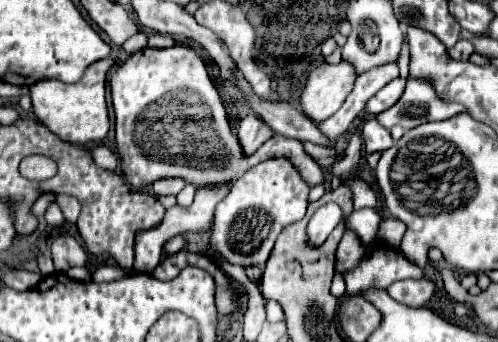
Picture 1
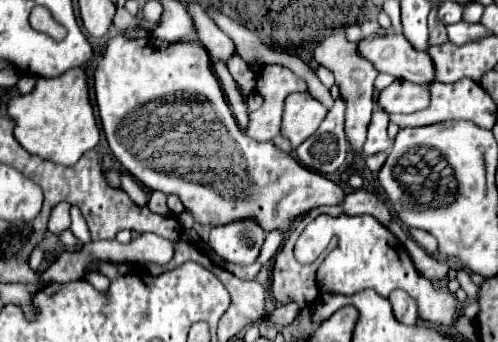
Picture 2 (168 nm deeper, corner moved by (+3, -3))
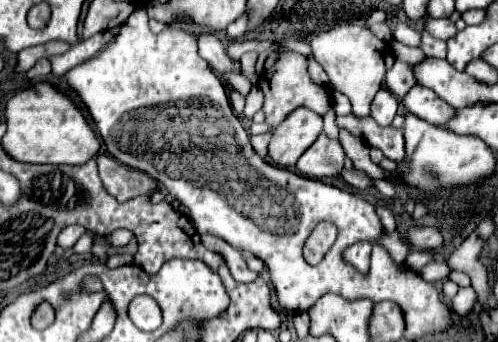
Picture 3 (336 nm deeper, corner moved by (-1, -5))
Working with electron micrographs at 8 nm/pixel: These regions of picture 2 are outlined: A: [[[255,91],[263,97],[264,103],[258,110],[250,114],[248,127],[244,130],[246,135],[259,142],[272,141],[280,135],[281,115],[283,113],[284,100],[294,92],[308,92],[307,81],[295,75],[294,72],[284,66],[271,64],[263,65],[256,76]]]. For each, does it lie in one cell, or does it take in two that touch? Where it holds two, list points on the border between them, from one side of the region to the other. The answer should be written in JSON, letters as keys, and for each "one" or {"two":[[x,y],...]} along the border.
{"A":"one"}

